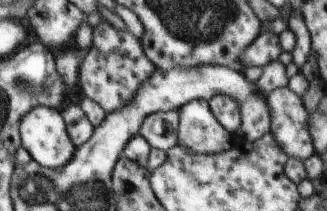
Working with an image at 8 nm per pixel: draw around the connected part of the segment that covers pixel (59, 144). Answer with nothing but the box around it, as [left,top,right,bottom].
[20,108,76,168]

